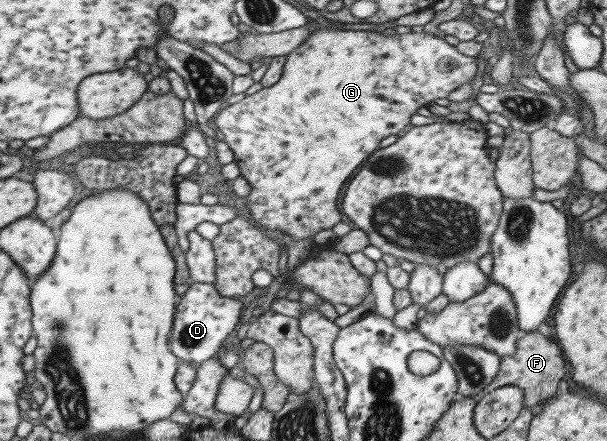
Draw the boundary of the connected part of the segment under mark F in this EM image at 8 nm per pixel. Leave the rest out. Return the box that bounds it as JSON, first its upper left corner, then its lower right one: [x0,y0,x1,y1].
[482,330,565,410]

